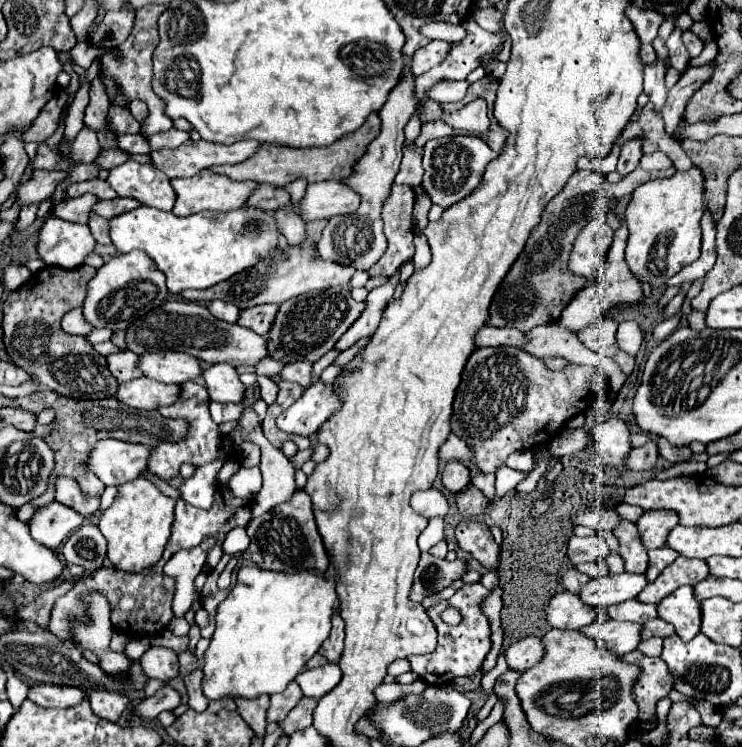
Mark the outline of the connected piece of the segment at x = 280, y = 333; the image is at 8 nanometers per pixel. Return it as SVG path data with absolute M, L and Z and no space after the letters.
M333 287L325 291L309 291L301 297L293 297L279 305L279 313L269 331L269 351L271 357L285 363L293 361L319 361L327 351L335 347L339 337L351 327L351 323L361 315L365 303L351 299L347 287Z

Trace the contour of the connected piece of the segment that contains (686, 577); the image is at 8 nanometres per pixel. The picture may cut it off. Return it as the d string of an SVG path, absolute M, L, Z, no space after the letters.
M677 557L665 571L649 583L641 595L637 597L643 603L659 603L669 593L679 589L681 585L697 585L709 575L709 565L703 559L689 559L689 557Z

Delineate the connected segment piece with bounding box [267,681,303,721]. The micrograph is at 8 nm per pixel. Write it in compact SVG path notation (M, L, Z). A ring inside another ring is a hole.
M295 681L289 683L289 687L283 693L271 695L271 707L267 711L269 721L283 721L287 713L303 699L303 693Z

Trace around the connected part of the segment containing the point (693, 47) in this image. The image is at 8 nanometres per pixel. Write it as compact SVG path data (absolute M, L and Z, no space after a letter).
M685 31L681 39L683 39L683 43L685 43L685 47L687 47L687 51L689 51L691 57L697 57L697 55L703 51L703 41L701 41L695 33Z

